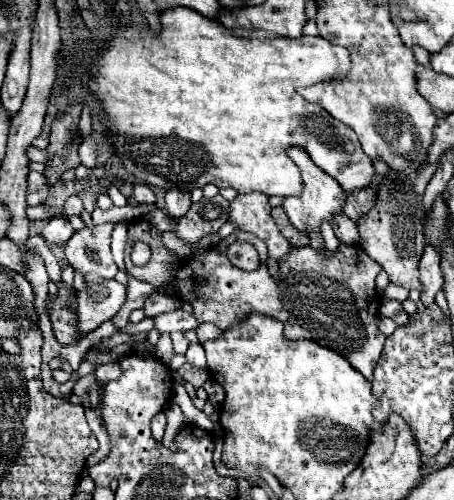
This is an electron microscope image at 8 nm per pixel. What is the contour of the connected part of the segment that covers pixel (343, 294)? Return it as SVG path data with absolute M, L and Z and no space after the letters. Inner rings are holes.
M134 220L128 226L128 244L126 244L126 270L138 278L146 280L156 288L172 286L176 294L190 302L194 316L202 322L212 322L220 330L228 330L236 322L244 322L250 314L264 314L276 318L284 324L284 336L290 342L312 340L324 348L330 348L344 356L352 368L356 368L366 380L372 380L374 364L378 362L386 336L378 330L378 292L374 278L382 270L380 264L374 264L360 246L342 244L330 260L314 250L312 246L292 248L280 260L280 276L272 278L268 274L266 262L260 264L254 272L244 272L230 264L226 254L226 242L210 248L202 262L194 258L182 260L178 270L166 268L168 248L160 242L160 232L144 220ZM134 242L146 242L152 250L150 264L138 268L130 260L130 250Z

